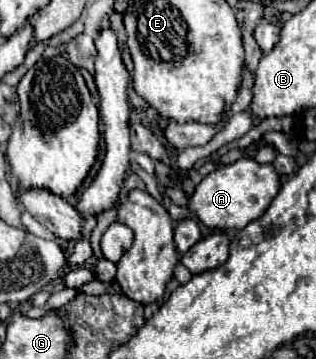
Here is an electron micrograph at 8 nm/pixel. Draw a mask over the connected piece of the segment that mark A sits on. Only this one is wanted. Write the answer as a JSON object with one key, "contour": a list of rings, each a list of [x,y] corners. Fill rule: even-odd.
{"contour":[[[243,157],[209,173],[189,199],[189,209],[211,229],[243,229],[269,209],[271,201],[279,193],[279,187],[279,173],[275,173],[273,163],[261,165],[253,157]]]}

